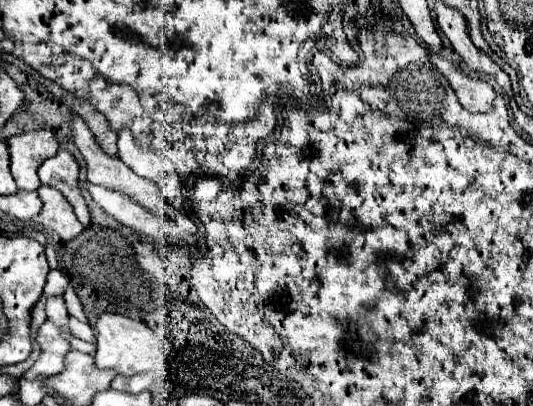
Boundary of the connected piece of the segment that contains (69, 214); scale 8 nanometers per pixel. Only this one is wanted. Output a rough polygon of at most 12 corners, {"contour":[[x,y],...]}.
{"contour":[[41,186],[43,210],[33,218],[63,240],[83,232],[65,196]]}

